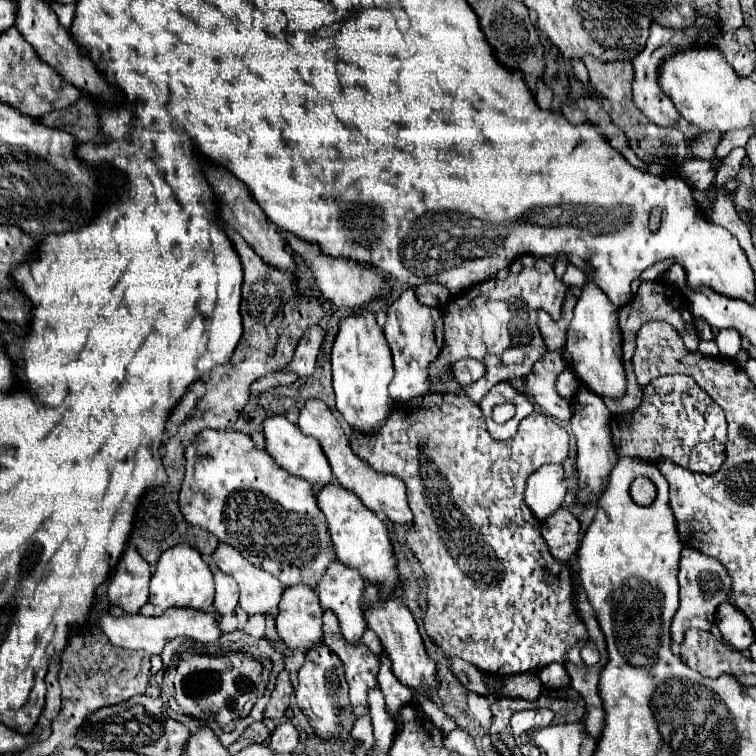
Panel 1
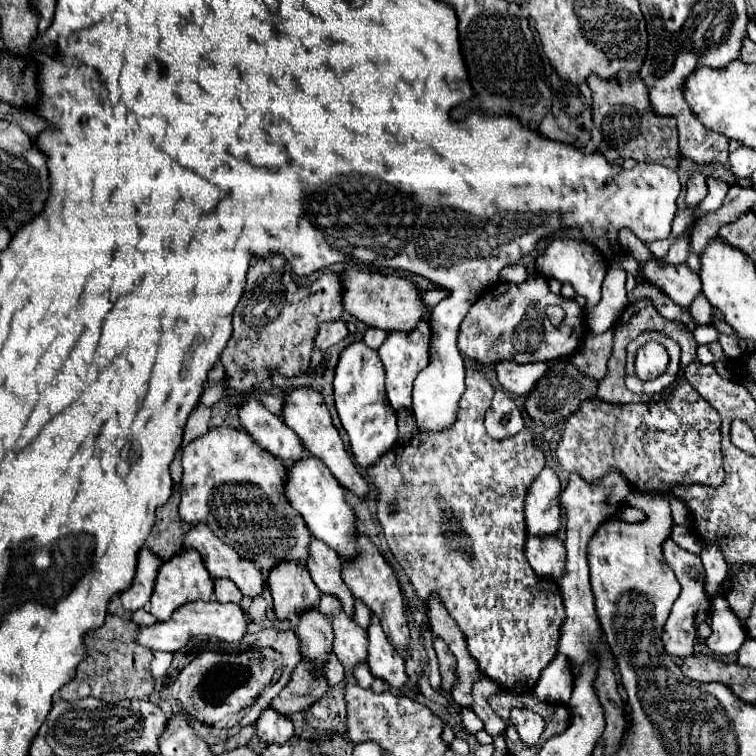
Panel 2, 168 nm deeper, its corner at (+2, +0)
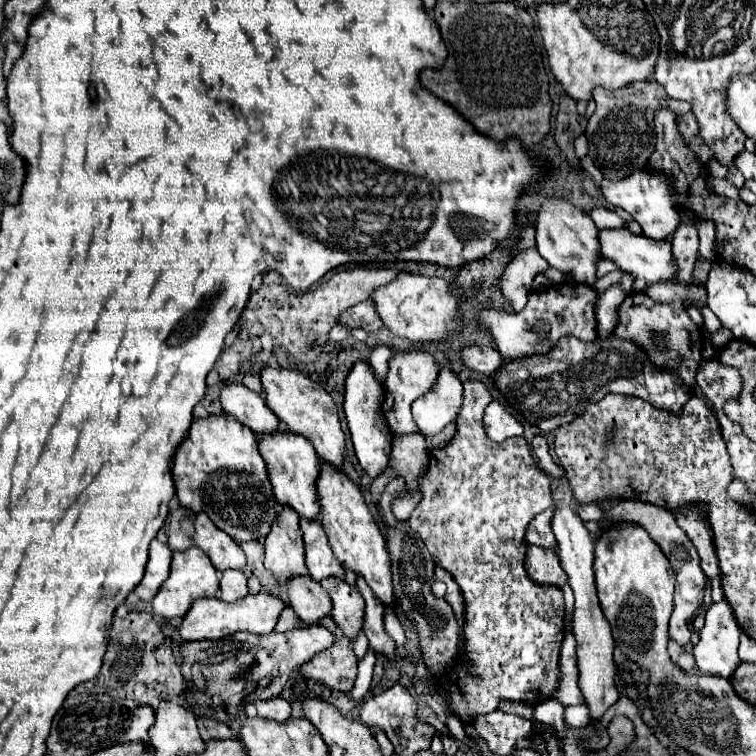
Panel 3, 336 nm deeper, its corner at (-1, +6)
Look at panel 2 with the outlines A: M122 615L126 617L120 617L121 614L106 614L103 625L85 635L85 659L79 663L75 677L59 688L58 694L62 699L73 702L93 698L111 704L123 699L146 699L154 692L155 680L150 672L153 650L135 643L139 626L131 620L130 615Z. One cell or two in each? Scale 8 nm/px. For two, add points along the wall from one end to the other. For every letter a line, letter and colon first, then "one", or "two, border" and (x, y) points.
A: one

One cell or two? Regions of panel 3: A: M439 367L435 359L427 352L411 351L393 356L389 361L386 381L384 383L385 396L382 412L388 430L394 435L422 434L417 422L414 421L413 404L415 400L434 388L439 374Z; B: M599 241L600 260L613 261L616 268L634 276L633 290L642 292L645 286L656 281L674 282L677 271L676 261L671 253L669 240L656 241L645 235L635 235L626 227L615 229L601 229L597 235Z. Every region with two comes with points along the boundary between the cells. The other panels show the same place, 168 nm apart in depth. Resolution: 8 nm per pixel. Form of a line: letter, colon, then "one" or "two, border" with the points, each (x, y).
A: one
B: one

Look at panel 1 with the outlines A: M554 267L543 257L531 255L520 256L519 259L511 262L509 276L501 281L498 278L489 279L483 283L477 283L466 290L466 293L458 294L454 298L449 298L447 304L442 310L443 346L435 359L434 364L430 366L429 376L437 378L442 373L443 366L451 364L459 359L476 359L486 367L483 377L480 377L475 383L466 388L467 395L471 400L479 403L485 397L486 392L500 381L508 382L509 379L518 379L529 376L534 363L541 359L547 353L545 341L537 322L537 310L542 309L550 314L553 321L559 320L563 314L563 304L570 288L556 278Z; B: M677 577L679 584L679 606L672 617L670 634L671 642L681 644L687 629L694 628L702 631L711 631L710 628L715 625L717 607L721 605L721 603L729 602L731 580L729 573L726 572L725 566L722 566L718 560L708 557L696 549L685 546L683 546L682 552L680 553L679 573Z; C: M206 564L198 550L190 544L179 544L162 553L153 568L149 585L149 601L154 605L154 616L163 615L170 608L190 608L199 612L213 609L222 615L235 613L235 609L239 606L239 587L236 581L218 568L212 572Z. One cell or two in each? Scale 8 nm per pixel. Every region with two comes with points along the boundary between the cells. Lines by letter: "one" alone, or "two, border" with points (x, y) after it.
A: one
B: one
C: two, border (213, 572), (214, 598), (212, 608)

